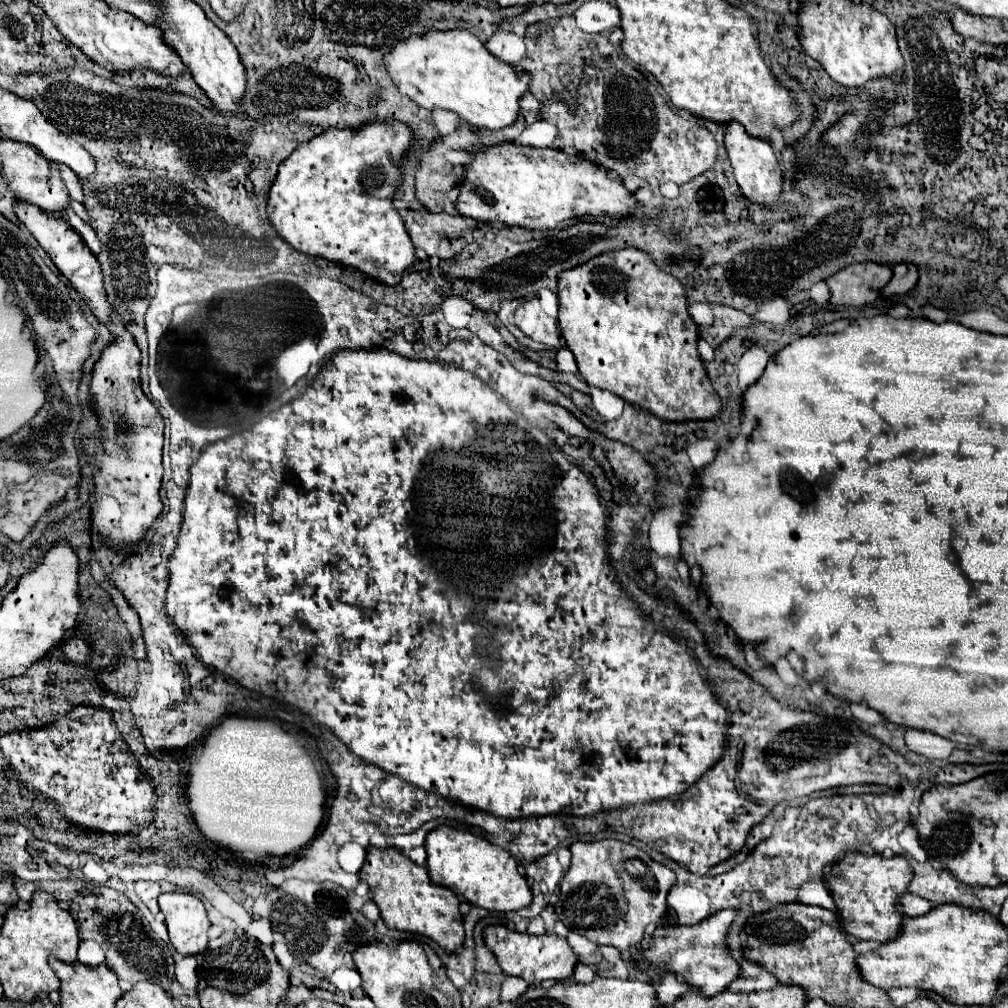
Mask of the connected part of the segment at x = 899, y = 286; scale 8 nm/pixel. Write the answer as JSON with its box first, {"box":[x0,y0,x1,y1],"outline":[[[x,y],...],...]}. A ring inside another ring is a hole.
{"box":[881,264,919,296],"outline":[[[895,264],[893,266],[893,278],[891,282],[881,290],[881,296],[903,296],[907,294],[919,280],[919,272],[915,264]]]}

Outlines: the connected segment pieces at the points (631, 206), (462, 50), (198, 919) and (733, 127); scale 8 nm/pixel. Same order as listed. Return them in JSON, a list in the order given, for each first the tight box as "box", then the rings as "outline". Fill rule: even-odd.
[{"box":[455,144,639,230],"outline":[[[497,144],[497,146],[475,146],[473,160],[465,164],[465,178],[457,184],[459,196],[455,200],[455,208],[461,216],[469,216],[481,222],[501,222],[505,226],[521,226],[521,228],[537,228],[551,230],[559,222],[577,218],[577,216],[625,216],[635,210],[639,204],[633,200],[631,192],[621,184],[621,180],[609,180],[607,170],[579,156],[569,156],[561,150],[539,150],[519,144]]]},{"box":[383,30,529,130],"outline":[[[431,30],[431,32],[419,34],[419,36],[411,34],[409,38],[399,42],[397,46],[393,46],[383,56],[383,64],[385,64],[385,70],[391,76],[393,84],[397,86],[397,90],[403,96],[407,96],[415,104],[429,108],[429,110],[443,108],[443,110],[455,112],[459,118],[463,118],[465,122],[469,122],[477,128],[499,130],[499,128],[513,124],[519,114],[519,98],[529,88],[529,76],[525,72],[519,76],[511,64],[495,60],[495,56],[491,56],[487,52],[485,44],[481,40],[477,40],[475,36],[471,36],[471,32],[467,32],[467,30]]]},{"box":[159,892,211,956],"outline":[[[167,892],[159,896],[159,908],[165,916],[169,940],[179,954],[191,956],[207,948],[207,930],[211,924],[197,896]]]},{"box":[725,120,783,204],"outline":[[[731,120],[731,122],[727,122],[727,130],[725,130],[725,148],[727,148],[727,156],[731,160],[733,174],[735,174],[735,180],[739,184],[741,192],[753,202],[775,204],[781,194],[783,172],[781,172],[781,168],[777,168],[779,162],[769,146],[769,142],[749,136],[739,122]]]}]

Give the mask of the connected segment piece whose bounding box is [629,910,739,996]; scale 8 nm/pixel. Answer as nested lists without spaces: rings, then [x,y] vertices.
[[[719,910],[693,926],[657,926],[647,948],[643,948],[639,954],[631,954],[629,958],[635,964],[645,962],[645,968],[641,968],[639,972],[649,980],[659,980],[661,974],[669,972],[681,976],[703,996],[715,996],[723,992],[739,976],[739,966],[725,948],[727,928],[731,926],[735,914],[737,912],[731,910]]]

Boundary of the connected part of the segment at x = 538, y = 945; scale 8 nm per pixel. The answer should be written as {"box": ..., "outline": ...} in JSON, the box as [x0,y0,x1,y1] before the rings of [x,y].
{"box":[483,926,577,984],"outline":[[[487,926],[483,938],[503,972],[507,976],[523,978],[527,984],[541,984],[543,980],[565,980],[573,974],[573,968],[577,964],[577,954],[571,950],[567,940],[557,934],[529,936],[525,932],[521,934],[515,930],[507,930],[505,926]]]}

